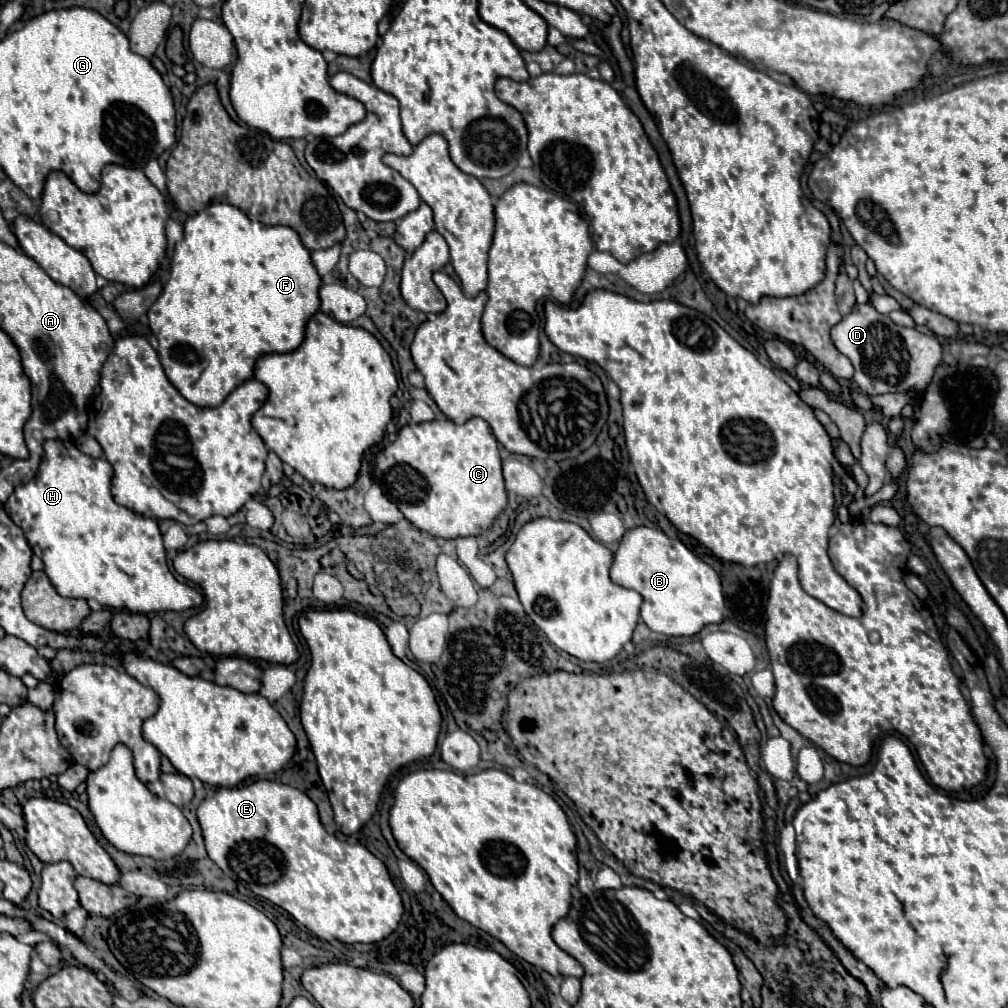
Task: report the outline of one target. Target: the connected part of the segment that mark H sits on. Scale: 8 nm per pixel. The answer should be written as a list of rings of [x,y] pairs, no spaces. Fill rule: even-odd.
[[[45,441],[43,459],[37,475],[15,489],[7,499],[5,511],[17,527],[23,529],[33,553],[43,561],[51,585],[63,597],[97,599],[103,607],[129,609],[131,613],[159,613],[159,611],[185,611],[199,607],[203,595],[187,583],[177,581],[167,567],[161,531],[155,519],[135,515],[127,507],[115,503],[111,494],[113,467],[103,457],[89,457],[69,441]]]

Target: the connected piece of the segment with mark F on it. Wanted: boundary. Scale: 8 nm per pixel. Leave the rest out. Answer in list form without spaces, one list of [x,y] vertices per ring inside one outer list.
[[[211,203],[207,209],[203,209],[201,213],[189,217],[185,221],[185,235],[183,239],[175,245],[173,251],[173,267],[171,267],[171,275],[167,285],[163,287],[163,293],[159,295],[159,299],[149,307],[149,327],[155,333],[157,341],[159,341],[159,357],[163,363],[163,369],[169,377],[169,381],[177,387],[177,391],[191,401],[197,407],[217,407],[225,401],[225,397],[237,389],[243,381],[253,377],[253,365],[261,355],[267,353],[289,353],[295,351],[303,339],[305,339],[305,327],[307,321],[319,311],[321,301],[319,301],[319,287],[321,287],[321,277],[311,261],[311,251],[305,249],[305,245],[301,243],[301,237],[295,229],[289,227],[271,227],[271,225],[263,225],[263,223],[255,223],[251,221],[241,209],[229,205],[229,203]]]

